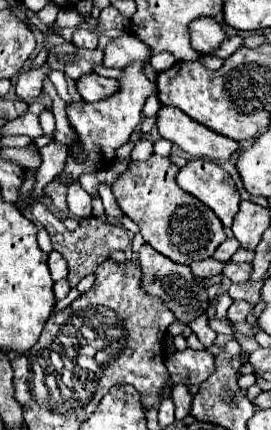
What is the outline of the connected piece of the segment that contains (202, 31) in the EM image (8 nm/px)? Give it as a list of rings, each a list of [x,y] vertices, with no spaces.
[[[197,18],[189,24],[191,32],[191,46],[201,54],[215,52],[221,42],[225,40],[223,26],[213,18]]]

